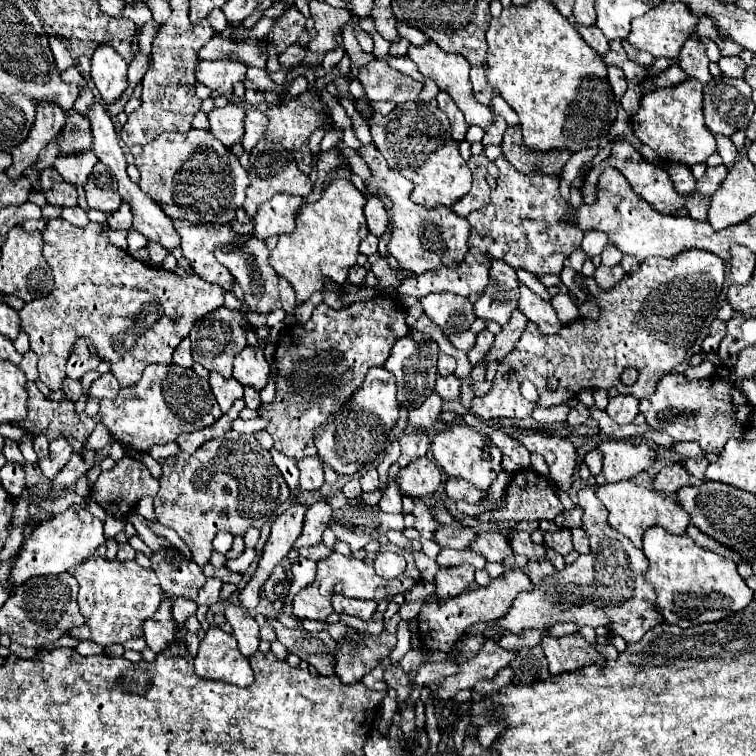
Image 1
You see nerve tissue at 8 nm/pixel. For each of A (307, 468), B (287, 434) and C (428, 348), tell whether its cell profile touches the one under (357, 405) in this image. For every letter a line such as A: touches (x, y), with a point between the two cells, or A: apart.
A: touches (320, 459)
B: touches (341, 406)
C: touches (395, 383)

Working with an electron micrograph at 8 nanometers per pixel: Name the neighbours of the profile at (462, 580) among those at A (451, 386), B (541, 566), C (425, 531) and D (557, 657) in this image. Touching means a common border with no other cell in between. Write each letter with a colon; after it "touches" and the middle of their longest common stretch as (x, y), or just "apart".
A: apart
B: apart
C: apart
D: apart

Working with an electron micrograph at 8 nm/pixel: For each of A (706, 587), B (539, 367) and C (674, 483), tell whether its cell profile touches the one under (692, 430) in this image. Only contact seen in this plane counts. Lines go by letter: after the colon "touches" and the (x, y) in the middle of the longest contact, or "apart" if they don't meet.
A: apart
B: touches (656, 387)
C: apart

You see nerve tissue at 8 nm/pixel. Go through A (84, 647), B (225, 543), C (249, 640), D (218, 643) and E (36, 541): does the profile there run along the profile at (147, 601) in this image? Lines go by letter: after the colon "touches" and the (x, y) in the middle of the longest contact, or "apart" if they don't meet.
A: touches (94, 641)
B: apart
C: apart
D: apart
E: touches (83, 561)

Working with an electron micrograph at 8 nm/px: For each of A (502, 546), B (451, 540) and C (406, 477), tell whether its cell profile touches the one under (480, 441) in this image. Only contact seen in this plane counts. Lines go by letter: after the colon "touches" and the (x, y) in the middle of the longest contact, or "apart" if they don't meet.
A: apart
B: apart
C: touches (441, 472)

